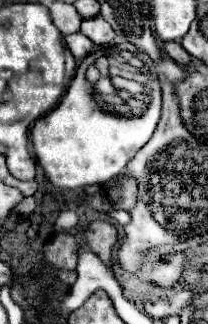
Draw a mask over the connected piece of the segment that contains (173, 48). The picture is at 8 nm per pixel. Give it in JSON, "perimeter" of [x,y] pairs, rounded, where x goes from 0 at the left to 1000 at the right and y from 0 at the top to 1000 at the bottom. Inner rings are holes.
{"perimeter":[[[851,127],[784,133],[784,157],[793,157],[832,188],[851,188],[861,201],[899,201],[899,194],[918,188],[918,170],[909,170]]]}

